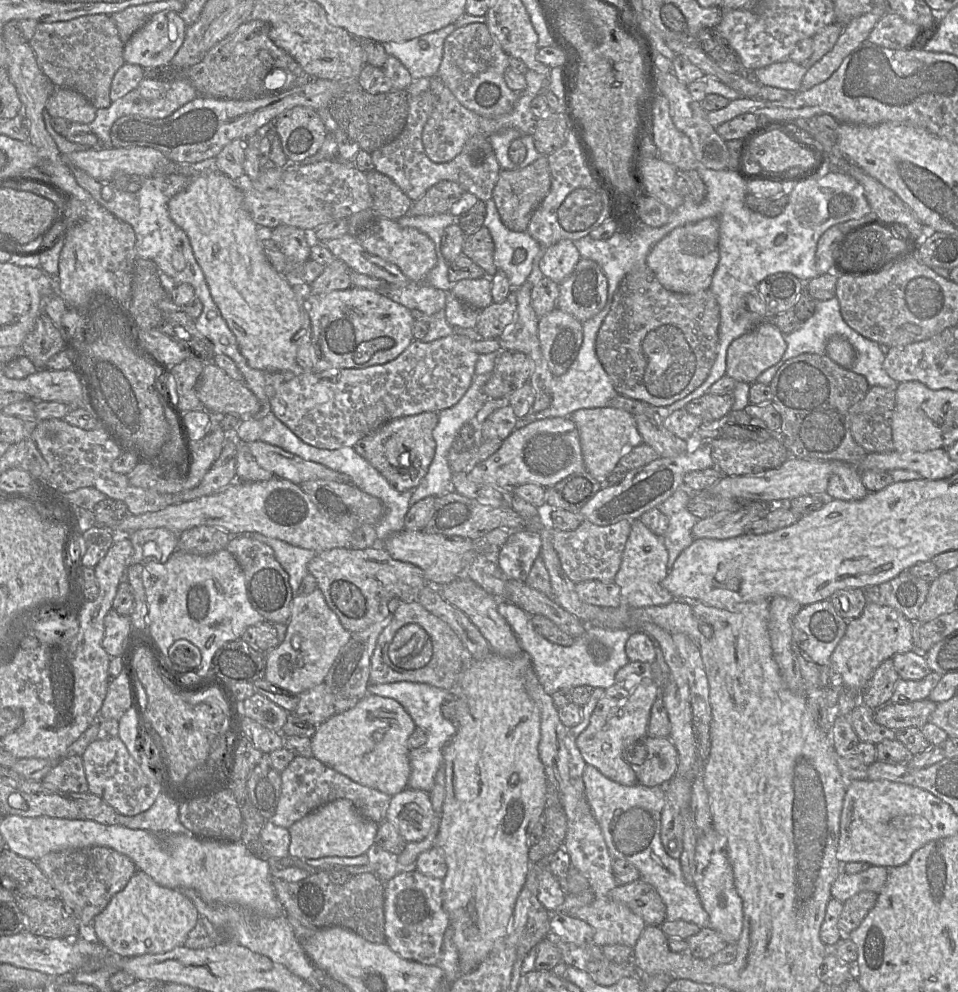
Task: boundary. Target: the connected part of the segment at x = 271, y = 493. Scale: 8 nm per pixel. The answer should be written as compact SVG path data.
M272 477L265 481L238 481L226 489L188 502L170 505L156 512L129 514L114 527L105 527L117 536L136 530L164 527L176 534L196 526L214 526L226 533L260 533L316 553L332 548L351 547L352 532L325 518L309 496L289 480Z

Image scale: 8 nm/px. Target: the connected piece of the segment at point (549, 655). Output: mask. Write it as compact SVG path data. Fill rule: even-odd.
M499 600L498 612L511 627L522 651L529 656L539 683L549 695L561 688L573 689L578 686L607 689L615 684L617 671L629 662L625 645L633 630L610 629L585 623L588 625L585 632L580 637L575 638L572 645L561 646L538 634L533 628L531 615L519 606L507 600ZM592 641L599 641L608 649L608 658L601 664L596 664L589 652L589 644Z

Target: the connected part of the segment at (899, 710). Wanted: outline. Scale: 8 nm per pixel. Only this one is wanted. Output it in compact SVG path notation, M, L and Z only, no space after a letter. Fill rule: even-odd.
M928 698L909 703L889 702L878 709L874 709L874 720L894 731L907 727L921 729L929 722L929 717L936 706L937 703Z

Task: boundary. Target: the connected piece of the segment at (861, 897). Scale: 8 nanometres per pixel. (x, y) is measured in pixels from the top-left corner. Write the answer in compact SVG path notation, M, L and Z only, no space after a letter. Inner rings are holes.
M861 891L845 902L838 919L838 928L844 936L858 928L867 914L874 908L878 894L872 891Z

